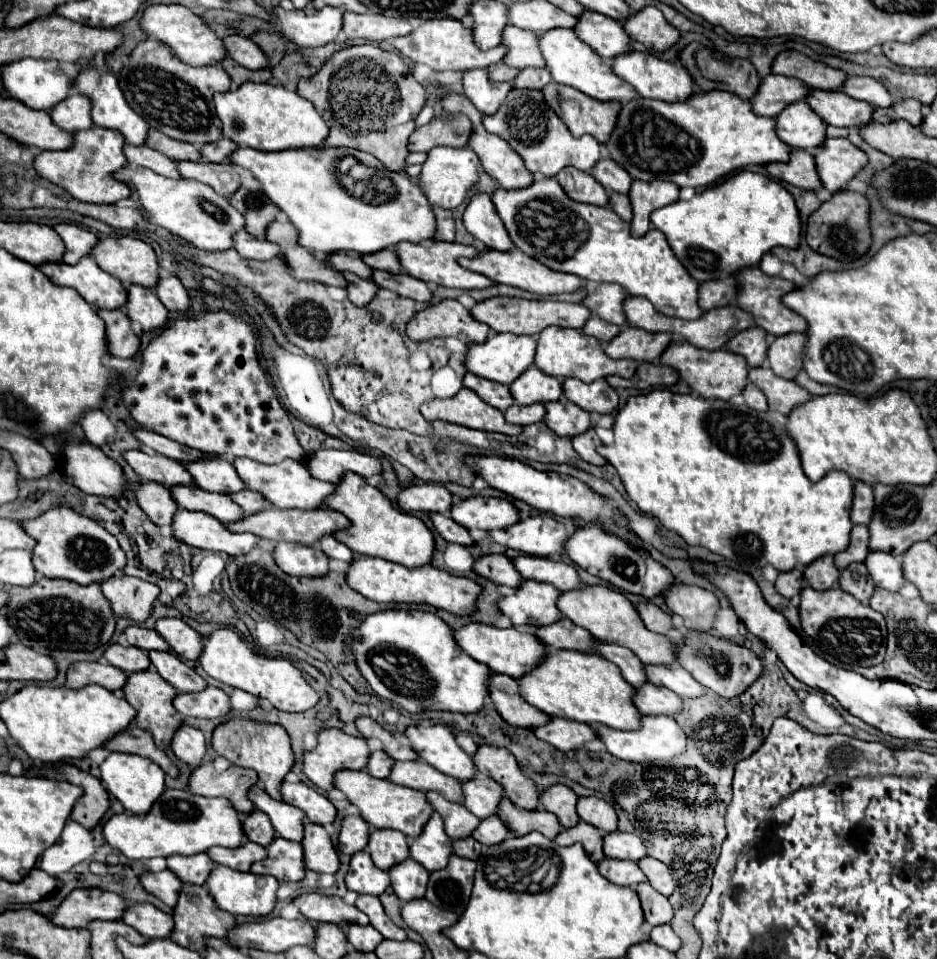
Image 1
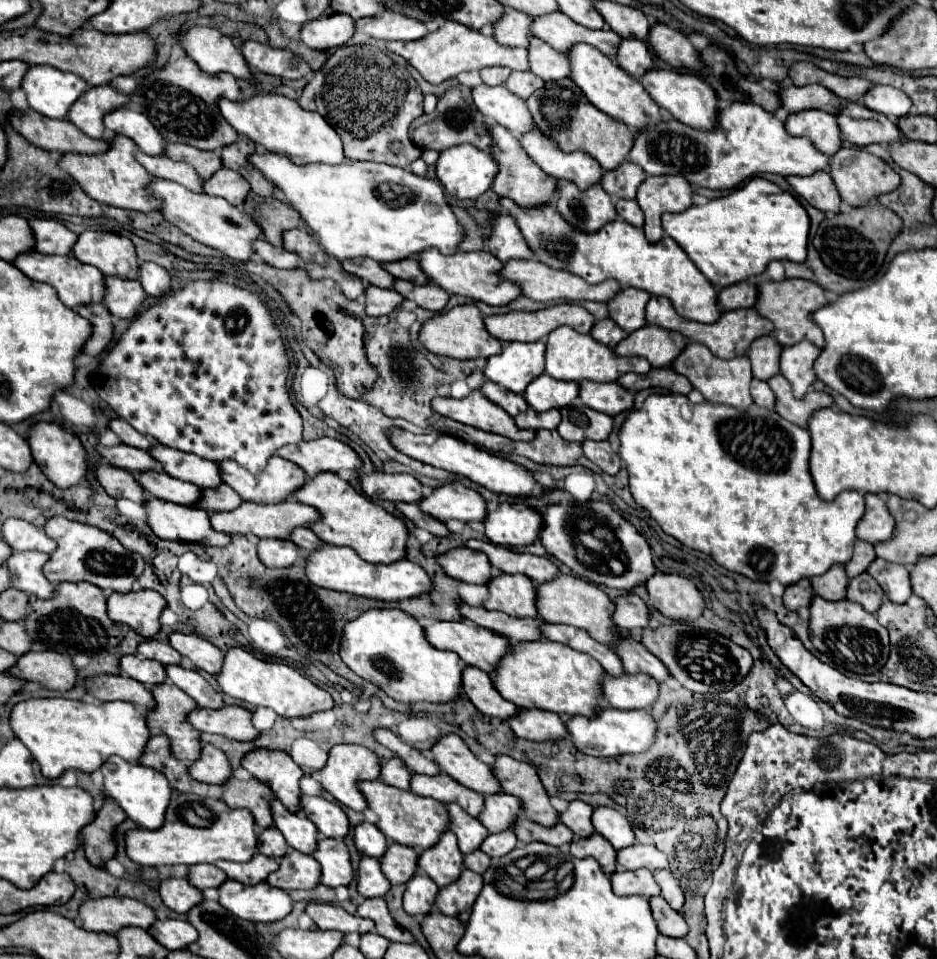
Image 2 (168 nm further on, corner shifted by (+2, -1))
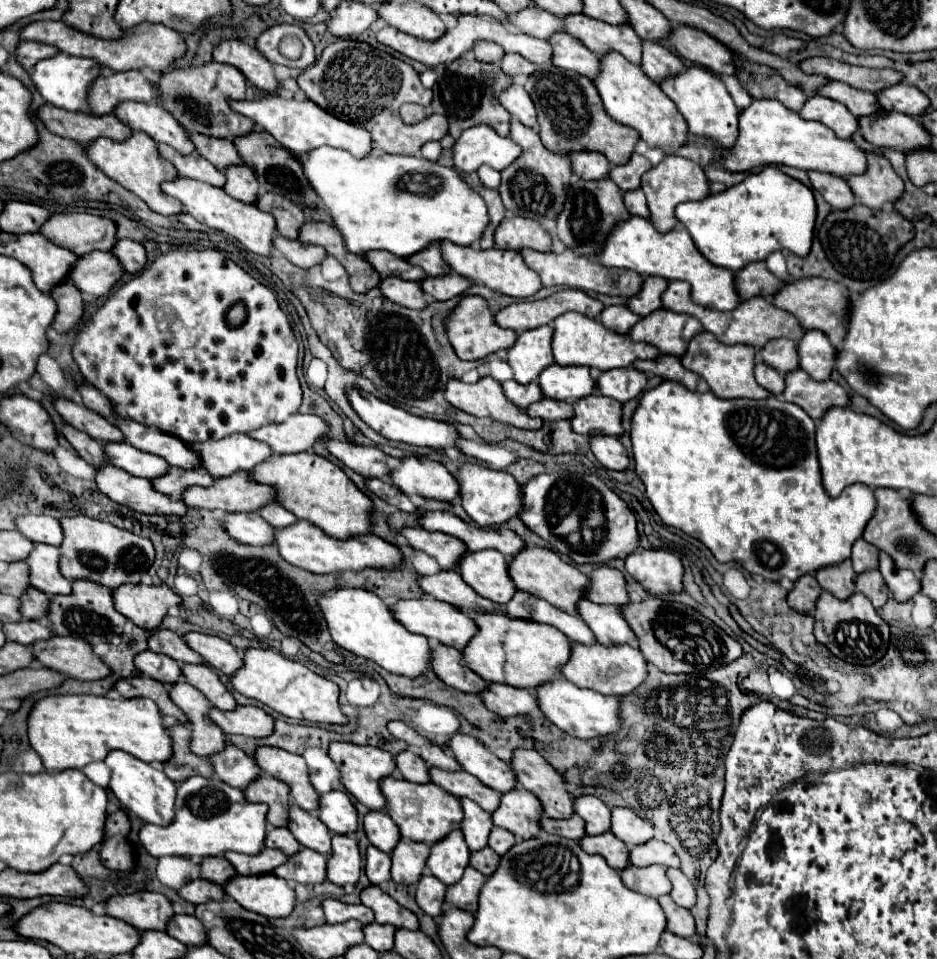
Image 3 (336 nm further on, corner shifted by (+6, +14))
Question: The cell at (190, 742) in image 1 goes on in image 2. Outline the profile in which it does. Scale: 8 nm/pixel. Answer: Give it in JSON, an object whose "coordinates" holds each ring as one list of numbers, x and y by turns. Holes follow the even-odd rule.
{"coordinates":[[205,743,205,745,201,745,199,759,191,763,189,775,203,783,223,785,227,781,227,777,231,775,231,767,221,749,213,747,211,743]]}

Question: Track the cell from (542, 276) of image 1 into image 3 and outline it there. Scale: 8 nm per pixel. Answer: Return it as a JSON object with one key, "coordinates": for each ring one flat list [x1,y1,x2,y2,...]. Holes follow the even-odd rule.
{"coordinates":[[521,250,521,256,523,256,525,264,541,276,543,286,567,286,567,288,577,288,577,290,585,290,585,292,591,290,591,292,599,292,599,294,631,298,641,290,641,284,643,284,643,276,633,270,605,268,603,264,597,264,595,260,589,260,585,256,575,256,571,250,565,250,561,254]]}

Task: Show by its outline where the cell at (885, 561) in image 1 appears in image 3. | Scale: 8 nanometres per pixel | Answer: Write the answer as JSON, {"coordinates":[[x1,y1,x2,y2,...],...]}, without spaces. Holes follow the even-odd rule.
{"coordinates":[[881,552,879,570,881,570,893,598,899,602,909,602,921,590,921,582,917,580,915,572,895,568,893,560,889,560,889,556,885,556,885,552]]}

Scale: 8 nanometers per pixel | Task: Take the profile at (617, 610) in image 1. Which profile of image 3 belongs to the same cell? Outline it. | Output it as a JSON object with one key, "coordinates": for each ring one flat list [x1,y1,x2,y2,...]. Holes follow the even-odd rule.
{"coordinates":[[525,546,523,552,513,556,513,560,507,564,507,572,513,578,513,584,517,590,543,598,555,608,565,610,567,614,573,614,573,616,577,616,579,596,589,584,589,578,577,566,563,562,553,550,541,548,541,546]]}

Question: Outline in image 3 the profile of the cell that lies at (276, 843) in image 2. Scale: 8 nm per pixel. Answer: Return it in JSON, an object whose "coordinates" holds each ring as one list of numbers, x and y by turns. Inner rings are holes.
{"coordinates":[[271,828,271,830,267,832,265,846,269,846,269,848,277,848,277,850,285,852,287,856,297,854,299,848,301,848,301,844,295,840,295,836,293,836,287,828]]}

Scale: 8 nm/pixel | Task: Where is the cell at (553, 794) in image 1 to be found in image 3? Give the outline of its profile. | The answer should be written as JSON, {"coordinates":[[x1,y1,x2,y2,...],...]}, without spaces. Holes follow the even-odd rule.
{"coordinates":[[581,796,575,800,575,812,585,820,587,834,597,836,601,832,611,830,611,810,605,802,601,802,595,796]]}

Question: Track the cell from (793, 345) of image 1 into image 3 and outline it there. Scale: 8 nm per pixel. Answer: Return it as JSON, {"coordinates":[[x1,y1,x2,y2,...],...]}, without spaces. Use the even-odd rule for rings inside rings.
{"coordinates":[[807,330,799,342,799,360,813,380,829,380,835,368,835,348,823,332]]}

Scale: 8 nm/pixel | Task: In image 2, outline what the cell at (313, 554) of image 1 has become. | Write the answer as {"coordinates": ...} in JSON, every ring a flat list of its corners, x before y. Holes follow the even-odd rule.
{"coordinates":[[261,539,257,549,265,567,291,567,295,563,307,561,305,553,289,539]]}

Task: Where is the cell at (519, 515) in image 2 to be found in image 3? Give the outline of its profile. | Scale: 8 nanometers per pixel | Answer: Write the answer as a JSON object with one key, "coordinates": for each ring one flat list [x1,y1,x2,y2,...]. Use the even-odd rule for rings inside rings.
{"coordinates":[[463,464,457,472,459,482,459,500,463,510,479,526,499,526,509,518,517,516,521,510,521,490,517,480,507,472,497,472,481,464]]}

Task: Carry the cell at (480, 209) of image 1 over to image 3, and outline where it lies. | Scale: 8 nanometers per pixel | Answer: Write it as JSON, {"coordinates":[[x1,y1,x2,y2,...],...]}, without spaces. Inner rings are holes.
{"coordinates":[[511,216,501,222,501,226,495,232,495,244,499,248,509,250,539,250,539,252,551,252,553,236,537,222,521,216]]}

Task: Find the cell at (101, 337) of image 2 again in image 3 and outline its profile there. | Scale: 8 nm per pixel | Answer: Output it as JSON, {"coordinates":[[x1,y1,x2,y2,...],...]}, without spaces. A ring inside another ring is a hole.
{"coordinates":[[61,282,61,284,57,284,57,288,49,290,49,296,57,304,57,314,53,318,51,328,61,334,73,332,79,324,83,308,85,308,81,292,71,282]]}

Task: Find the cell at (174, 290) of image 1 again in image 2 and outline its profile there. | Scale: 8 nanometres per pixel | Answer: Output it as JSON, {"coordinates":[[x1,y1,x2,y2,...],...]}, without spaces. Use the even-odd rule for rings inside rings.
{"coordinates":[[141,263,139,281,141,281,145,293,155,297,155,299,165,297,165,293,171,291,171,277,169,277,169,273,163,267,155,265,155,263]]}

